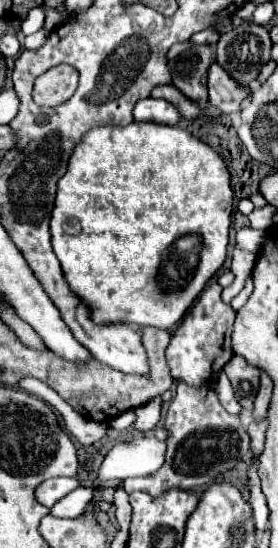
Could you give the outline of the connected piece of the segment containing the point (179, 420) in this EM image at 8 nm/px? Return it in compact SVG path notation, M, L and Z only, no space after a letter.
M178 383L176 397L164 419L164 429L170 433L166 439L166 463L162 469L150 477L126 479L126 493L144 491L150 495L164 493L166 489L192 489L206 487L220 479L226 471L234 469L242 461L250 459L250 437L240 421L240 417L230 415L218 401L214 389L194 389L190 385Z

